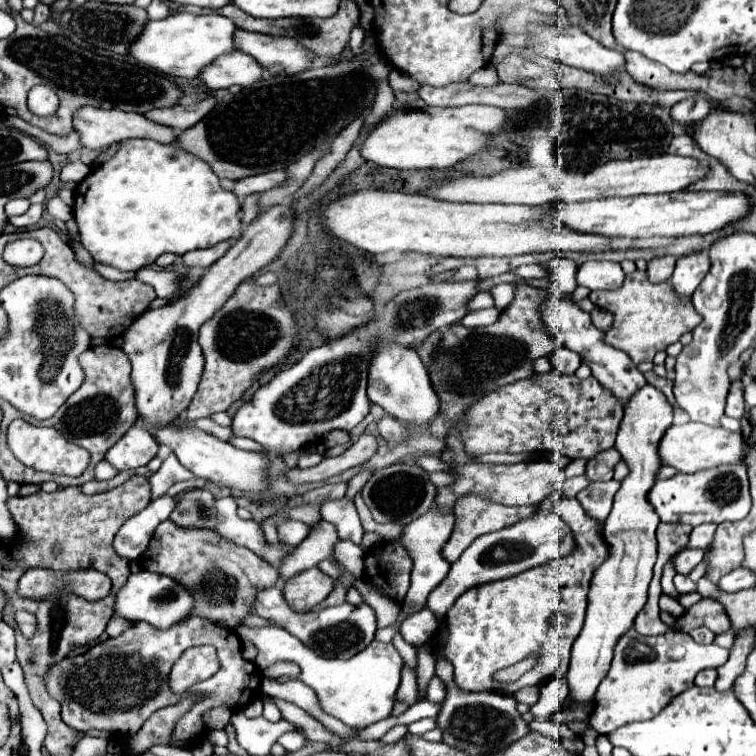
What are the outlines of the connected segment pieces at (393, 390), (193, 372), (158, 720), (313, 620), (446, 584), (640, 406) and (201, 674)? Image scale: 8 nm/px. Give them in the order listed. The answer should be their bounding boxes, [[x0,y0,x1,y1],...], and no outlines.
[[368,343,440,427],[120,205,294,427],[126,695,200,753],[254,587,376,659],[428,505,574,617],[556,385,674,725],[170,645,220,693]]

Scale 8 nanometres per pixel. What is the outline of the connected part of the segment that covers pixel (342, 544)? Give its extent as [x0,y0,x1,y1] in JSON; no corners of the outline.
[332,539,364,579]

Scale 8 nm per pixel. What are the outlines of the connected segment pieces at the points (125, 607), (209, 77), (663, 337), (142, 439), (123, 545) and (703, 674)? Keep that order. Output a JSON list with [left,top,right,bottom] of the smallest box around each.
[[114,571,192,629],[200,51,264,89],[590,271,700,365],[104,425,158,471],[114,497,176,561],[694,669,716,687]]

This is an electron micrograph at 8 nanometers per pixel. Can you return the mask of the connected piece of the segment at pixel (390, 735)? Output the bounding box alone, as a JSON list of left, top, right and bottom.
[382,725,408,743]

